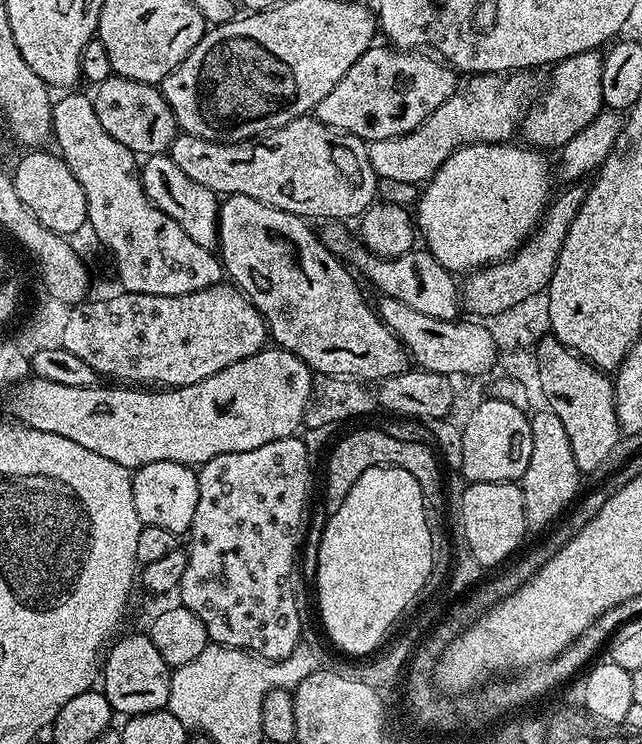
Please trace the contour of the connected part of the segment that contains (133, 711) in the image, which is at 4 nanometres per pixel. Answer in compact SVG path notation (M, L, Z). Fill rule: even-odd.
M147 634L124 636L118 640L107 649L102 664L102 691L110 702L113 713L120 715L121 712L121 717L127 718L167 709L172 672L162 654L158 654L158 646L154 646Z

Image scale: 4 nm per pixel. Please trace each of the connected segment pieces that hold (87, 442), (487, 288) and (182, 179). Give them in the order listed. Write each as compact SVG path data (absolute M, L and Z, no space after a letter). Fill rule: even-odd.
M265 346L250 358L242 358L242 362L234 362L226 366L226 370L218 370L210 378L202 378L197 384L187 384L181 388L165 387L163 390L145 390L140 386L97 386L94 388L83 388L82 386L61 386L58 382L46 382L35 378L25 378L11 389L8 396L8 408L13 412L19 423L42 430L50 434L62 434L62 438L70 438L70 442L78 442L78 446L86 446L86 450L94 450L94 454L102 454L102 458L110 458L110 462L118 462L118 466L135 470L146 466L150 462L165 460L166 462L178 462L189 466L205 464L210 458L218 458L218 454L230 454L231 452L249 452L258 450L275 440L287 440L293 435L296 427L300 428L304 423L304 412L312 399L314 373L302 358L298 358L288 349L279 346Z
M572 182L565 188L568 189L549 203L531 236L511 256L494 264L485 264L483 268L475 269L463 277L462 304L467 311L469 308L470 311L477 312L480 315L477 317L480 318L496 315L517 306L518 302L522 302L528 295L547 289L556 269L558 254L566 242L570 222L574 222L588 193L588 184L584 182Z
M163 154L147 157L139 169L140 181L146 194L160 210L170 214L186 234L190 234L193 242L209 250L217 247L220 239L220 200L217 193L206 186L194 182L187 174L182 174L178 166L172 161L171 155Z

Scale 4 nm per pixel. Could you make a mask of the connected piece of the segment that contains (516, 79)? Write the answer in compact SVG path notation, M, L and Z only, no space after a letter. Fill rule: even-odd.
M517 70L509 72L507 74L476 74L457 87L454 94L450 94L450 98L446 98L446 102L442 102L442 106L438 106L438 110L434 110L434 114L430 114L425 118L413 132L407 132L405 136L391 136L390 138L382 138L381 140L374 140L368 144L368 153L370 154L370 166L374 166L377 177L381 181L393 180L396 184L417 184L417 186L423 185L429 180L430 177L436 173L442 166L442 162L446 162L446 158L450 158L450 154L454 154L460 148L465 148L468 144L498 144L501 142L508 142L513 139L512 136L517 135L518 129L524 123L524 115L527 114L530 105L537 99L538 87L536 88L536 76L537 73L532 70Z

